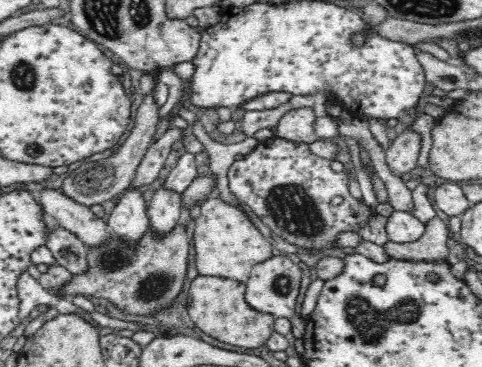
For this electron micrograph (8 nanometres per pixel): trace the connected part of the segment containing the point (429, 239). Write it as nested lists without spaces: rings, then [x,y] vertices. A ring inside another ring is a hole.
[[[434,214],[434,218],[431,218],[425,225],[425,231],[423,235],[414,242],[407,242],[404,244],[388,241],[383,247],[384,250],[389,254],[390,258],[396,260],[408,260],[408,261],[426,261],[431,264],[450,264],[449,258],[449,241],[450,233],[446,224]]]

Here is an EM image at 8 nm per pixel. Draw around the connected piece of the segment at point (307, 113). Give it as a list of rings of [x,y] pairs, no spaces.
[[[308,107],[288,111],[280,118],[276,136],[311,145],[319,140],[313,128],[316,117],[314,111]]]

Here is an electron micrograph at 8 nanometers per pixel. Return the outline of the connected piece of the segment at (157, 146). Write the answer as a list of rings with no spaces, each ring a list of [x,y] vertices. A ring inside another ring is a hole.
[[[172,126],[161,138],[150,144],[134,173],[132,185],[138,187],[144,184],[149,185],[157,178],[158,172],[162,169],[170,153],[171,145],[176,141],[183,140],[185,136],[184,129]]]

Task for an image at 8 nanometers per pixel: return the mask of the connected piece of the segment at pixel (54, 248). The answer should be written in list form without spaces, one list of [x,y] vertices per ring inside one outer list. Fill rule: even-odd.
[[[49,228],[45,244],[53,253],[58,265],[64,266],[72,274],[82,274],[87,270],[87,245],[78,236],[65,228]]]

